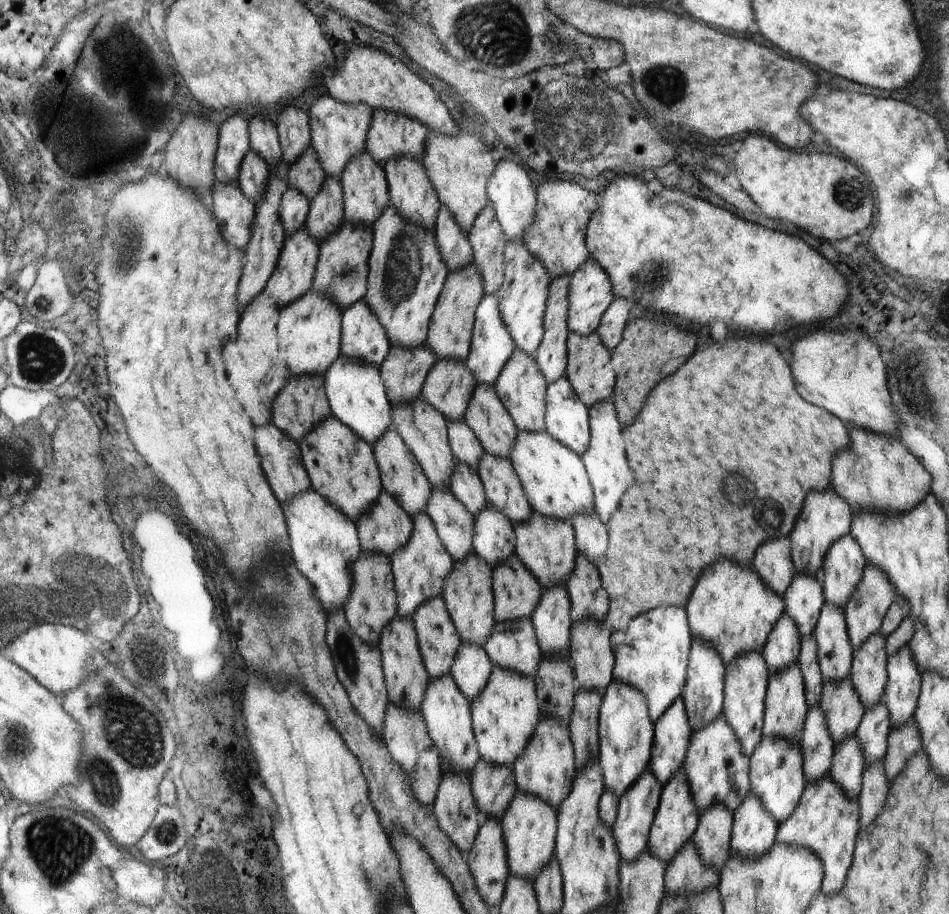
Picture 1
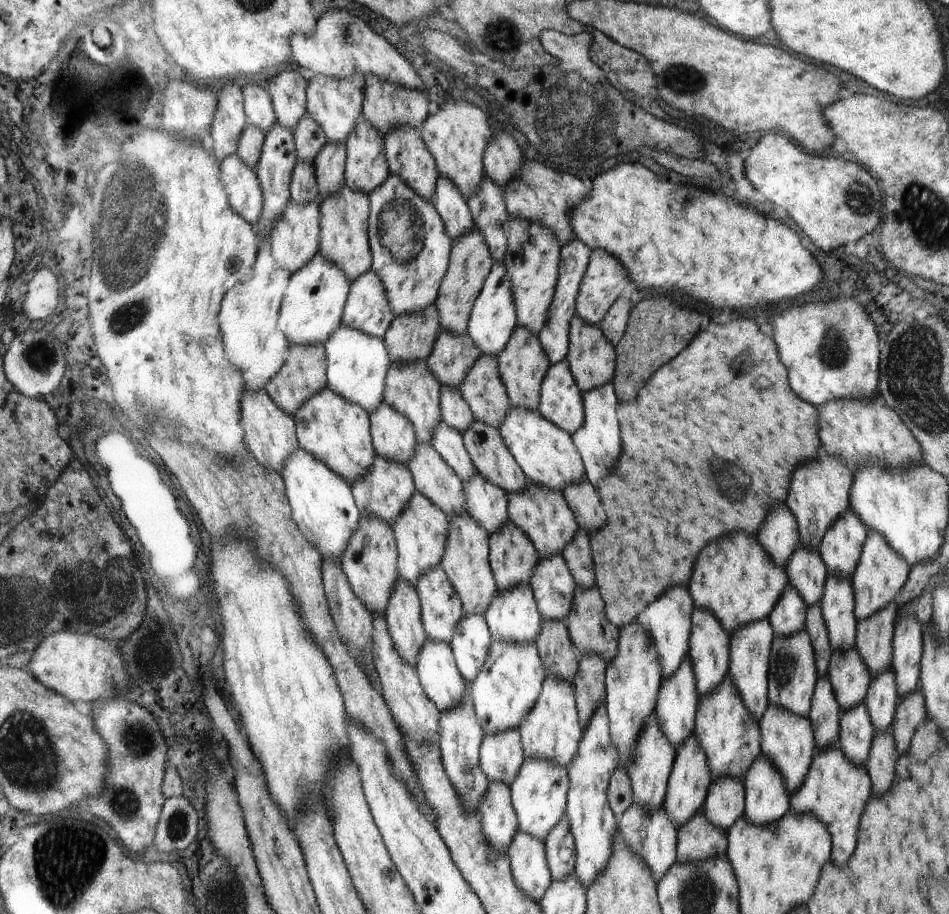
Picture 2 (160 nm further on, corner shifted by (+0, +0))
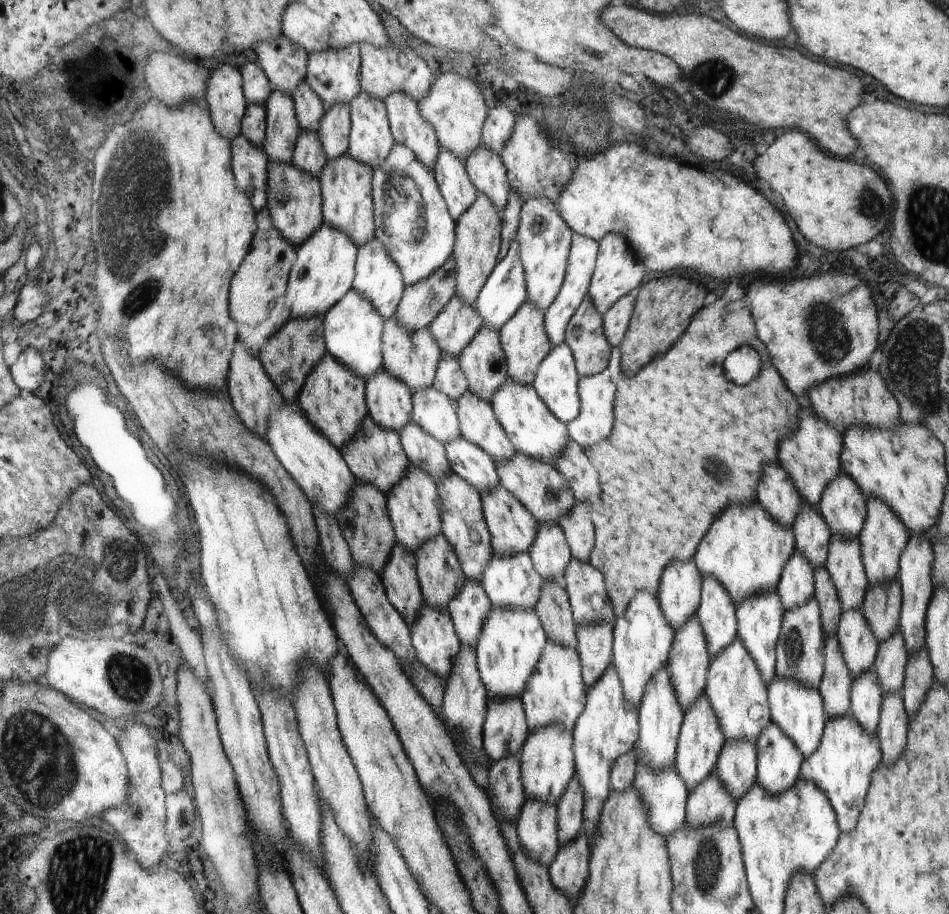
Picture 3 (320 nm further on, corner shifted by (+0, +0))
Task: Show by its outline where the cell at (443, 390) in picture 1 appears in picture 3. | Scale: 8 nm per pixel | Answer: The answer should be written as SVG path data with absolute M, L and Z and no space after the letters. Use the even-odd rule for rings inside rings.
M455 296L434 318L428 330L435 337L443 354L460 358L482 328L483 317L476 312L474 305L470 306L460 296Z

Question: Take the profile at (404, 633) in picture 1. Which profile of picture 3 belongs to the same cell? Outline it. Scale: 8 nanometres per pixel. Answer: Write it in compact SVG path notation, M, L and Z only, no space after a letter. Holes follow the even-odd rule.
M397 544L379 578L384 594L410 626L416 612L424 604L422 586L419 584L418 558Z

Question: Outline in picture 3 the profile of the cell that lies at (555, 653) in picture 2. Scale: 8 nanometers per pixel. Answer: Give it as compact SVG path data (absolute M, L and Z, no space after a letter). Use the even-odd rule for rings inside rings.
M558 580L544 582L540 600L534 608L545 634L550 640L577 648L575 620L563 583Z

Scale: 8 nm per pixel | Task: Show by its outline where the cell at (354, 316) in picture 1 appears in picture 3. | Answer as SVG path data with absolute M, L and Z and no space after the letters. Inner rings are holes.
M376 239L368 243L366 247L360 246L358 249L358 261L355 264L355 283L351 290L356 290L360 296L366 298L376 312L383 317L383 321L392 319L398 311L406 293L406 285L403 282L403 274L396 262L388 256L384 246L378 244Z

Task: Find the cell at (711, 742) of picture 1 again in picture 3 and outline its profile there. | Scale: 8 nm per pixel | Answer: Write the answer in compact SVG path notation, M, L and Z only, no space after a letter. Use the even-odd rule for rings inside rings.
M739 636L726 650L720 651L711 659L704 695L711 701L712 708L719 717L724 736L730 740L748 739L755 742L762 729L771 721L768 685L763 681L759 666Z

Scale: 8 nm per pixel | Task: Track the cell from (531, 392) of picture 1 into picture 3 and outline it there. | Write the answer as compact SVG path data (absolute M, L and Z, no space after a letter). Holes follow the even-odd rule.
M526 302L524 308L520 308L520 316L512 316L512 324L499 332L502 338L503 352L507 358L507 374L510 380L518 384L532 386L535 382L538 368L548 355L553 351L553 345L546 332L545 312L536 307L532 302Z

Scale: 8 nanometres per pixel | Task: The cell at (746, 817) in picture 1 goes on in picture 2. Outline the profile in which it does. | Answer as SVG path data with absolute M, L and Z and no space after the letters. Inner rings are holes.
M763 750L743 776L745 814L757 825L780 820L791 808L790 793L777 766Z

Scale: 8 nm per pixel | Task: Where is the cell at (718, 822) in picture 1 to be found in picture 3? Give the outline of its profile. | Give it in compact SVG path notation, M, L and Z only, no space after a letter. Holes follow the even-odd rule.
M725 739L724 746L716 761L714 775L718 775L725 787L738 800L757 778L757 746L754 741L744 739Z

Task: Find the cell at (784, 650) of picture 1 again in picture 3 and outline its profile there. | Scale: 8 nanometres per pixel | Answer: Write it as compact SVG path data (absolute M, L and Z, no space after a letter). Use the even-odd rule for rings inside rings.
M795 548L786 561L776 591L783 600L785 610L804 604L815 591L815 568L808 557Z

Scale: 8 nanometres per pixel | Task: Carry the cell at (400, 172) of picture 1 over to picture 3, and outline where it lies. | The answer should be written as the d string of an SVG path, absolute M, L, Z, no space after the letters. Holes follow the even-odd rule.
M402 91L401 93L392 94L383 100L387 108L387 118L389 122L390 132L394 134L395 144L404 144L406 148L410 148L416 154L423 164L433 169L438 154L440 154L438 134L419 111L417 100L410 93Z

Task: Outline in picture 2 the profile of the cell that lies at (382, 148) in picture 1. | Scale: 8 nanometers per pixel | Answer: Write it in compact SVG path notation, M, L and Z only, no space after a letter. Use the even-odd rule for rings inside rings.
M368 75L368 104L363 104L362 116L384 135L388 131L395 130L398 125L418 129L420 124L424 124L424 120L428 119L429 98L426 98L426 95L426 91L400 86L376 75Z

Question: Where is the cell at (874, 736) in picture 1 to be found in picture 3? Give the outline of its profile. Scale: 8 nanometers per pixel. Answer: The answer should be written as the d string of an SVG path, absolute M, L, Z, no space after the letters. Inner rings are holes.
M900 628L896 629L886 640L879 642L873 666L885 696L889 692L902 688L908 659L909 650Z

